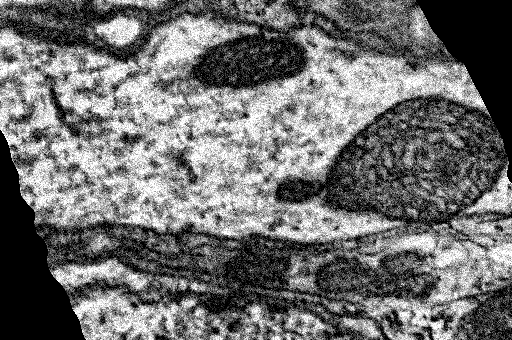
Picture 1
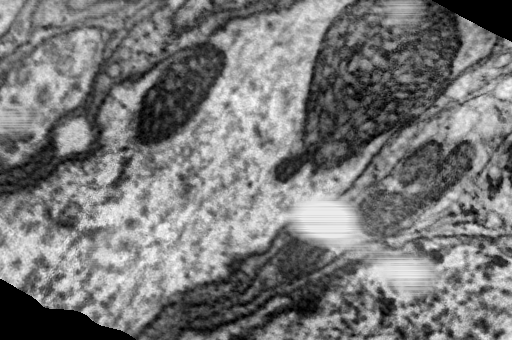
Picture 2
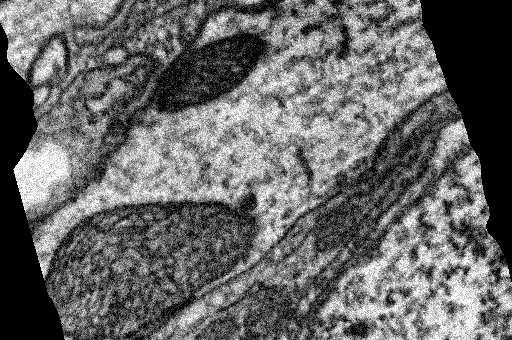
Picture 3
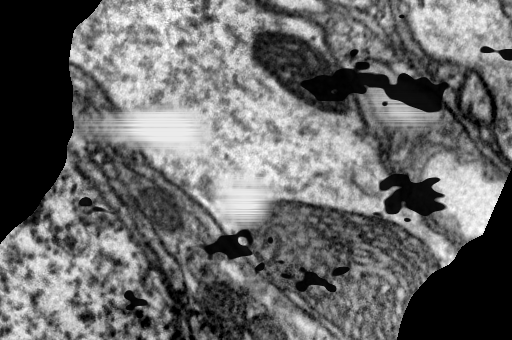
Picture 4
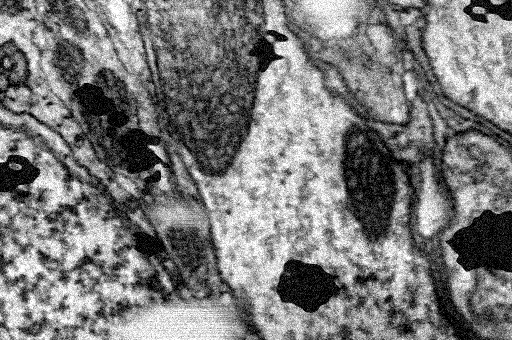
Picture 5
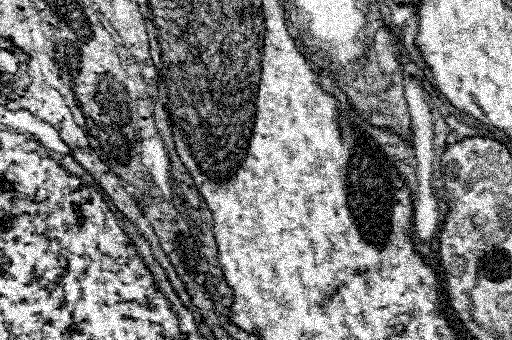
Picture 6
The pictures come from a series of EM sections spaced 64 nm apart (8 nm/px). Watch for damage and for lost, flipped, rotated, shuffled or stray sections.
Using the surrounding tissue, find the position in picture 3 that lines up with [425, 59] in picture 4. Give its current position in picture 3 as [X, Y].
[103, 37]

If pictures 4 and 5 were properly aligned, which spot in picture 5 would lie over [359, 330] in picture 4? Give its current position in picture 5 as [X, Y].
[150, 11]

